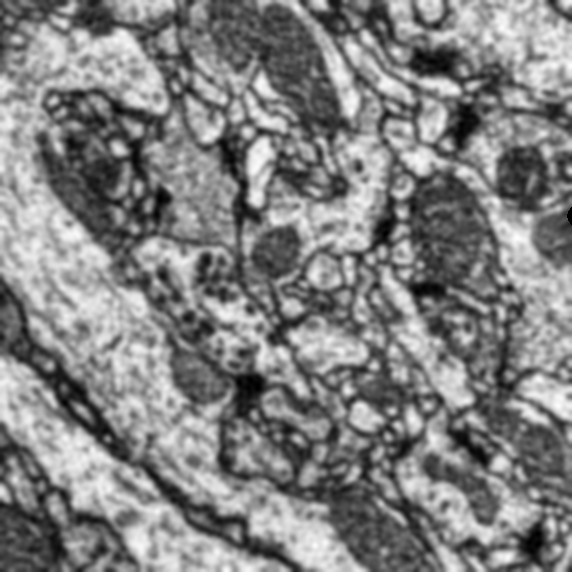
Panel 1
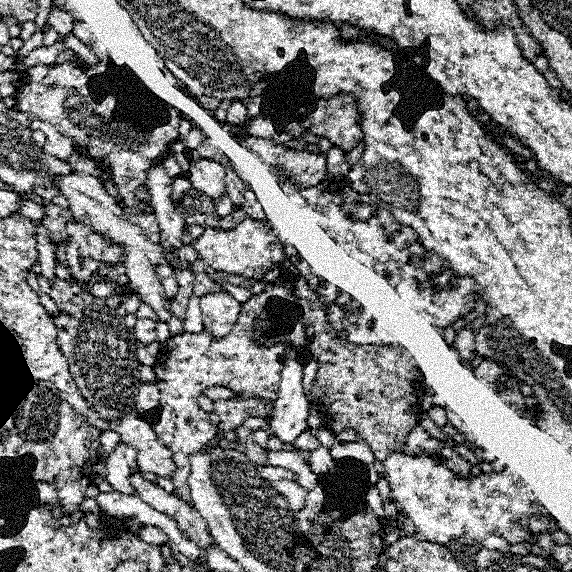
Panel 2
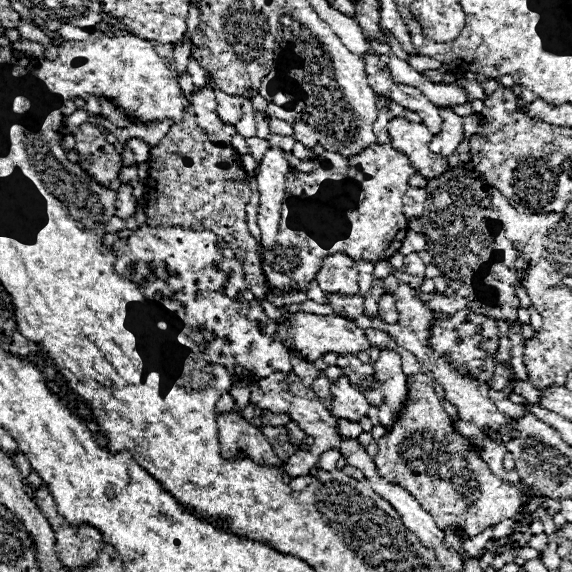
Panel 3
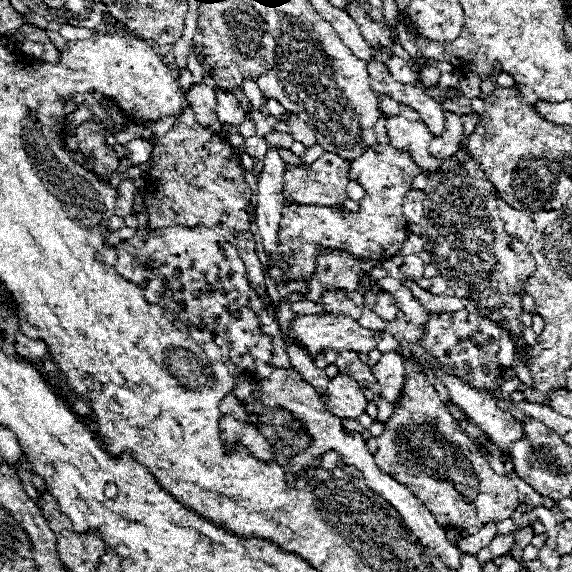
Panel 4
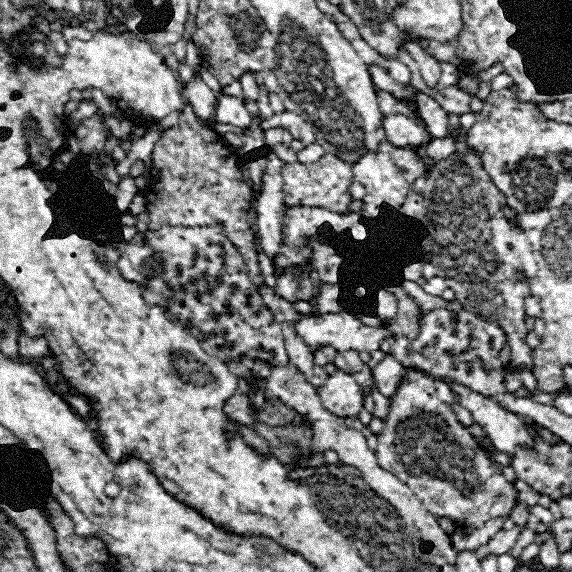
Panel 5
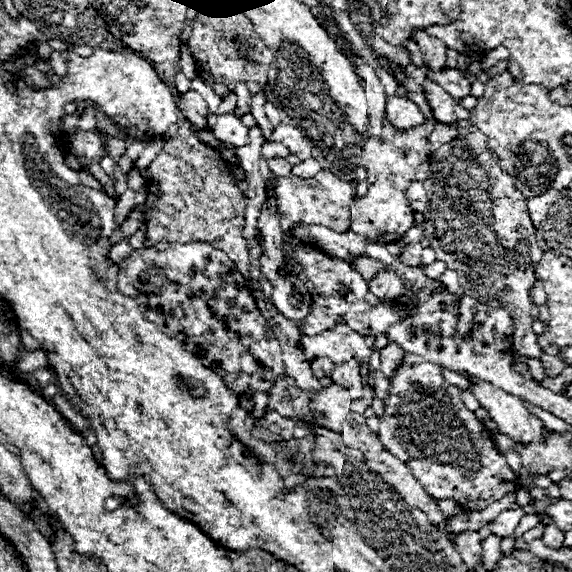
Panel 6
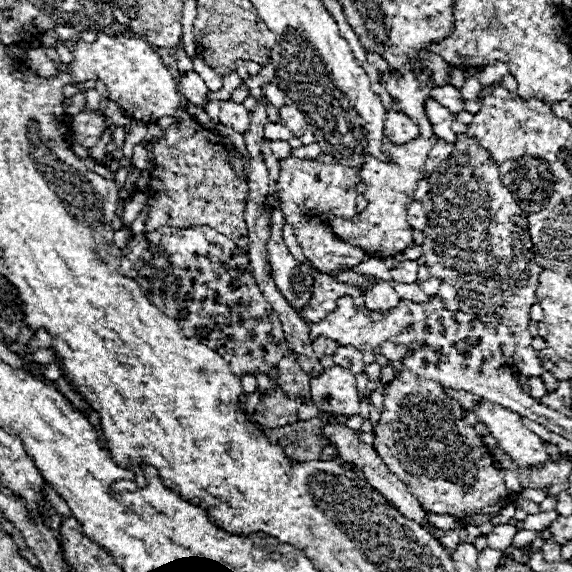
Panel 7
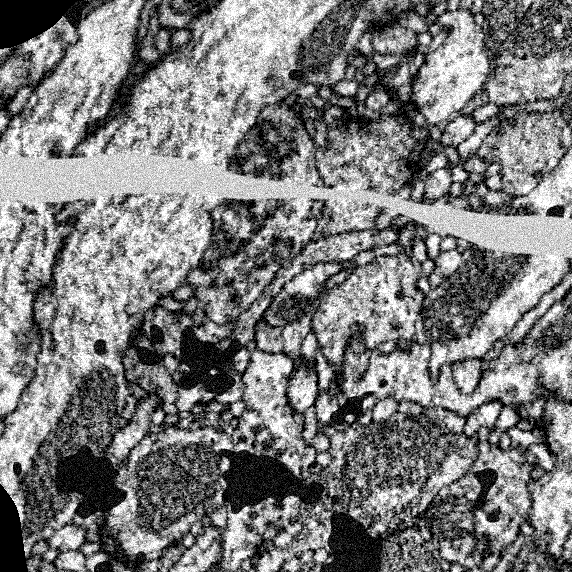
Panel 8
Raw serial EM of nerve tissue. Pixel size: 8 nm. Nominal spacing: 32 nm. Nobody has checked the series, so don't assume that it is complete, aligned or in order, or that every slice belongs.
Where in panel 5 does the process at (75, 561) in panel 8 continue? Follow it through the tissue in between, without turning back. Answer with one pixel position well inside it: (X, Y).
(490, 568)

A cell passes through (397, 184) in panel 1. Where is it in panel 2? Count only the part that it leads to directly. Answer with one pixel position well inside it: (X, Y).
(148, 398)

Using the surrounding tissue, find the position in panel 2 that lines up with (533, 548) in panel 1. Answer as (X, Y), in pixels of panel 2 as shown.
(19, 65)

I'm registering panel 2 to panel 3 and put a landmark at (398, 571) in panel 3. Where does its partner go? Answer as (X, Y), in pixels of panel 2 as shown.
(159, 5)

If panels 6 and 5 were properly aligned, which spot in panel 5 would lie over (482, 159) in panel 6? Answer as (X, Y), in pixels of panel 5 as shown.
(479, 175)

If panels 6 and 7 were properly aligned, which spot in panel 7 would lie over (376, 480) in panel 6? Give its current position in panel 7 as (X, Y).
(373, 496)

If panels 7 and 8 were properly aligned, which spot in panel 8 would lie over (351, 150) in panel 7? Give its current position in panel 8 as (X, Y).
(433, 327)

